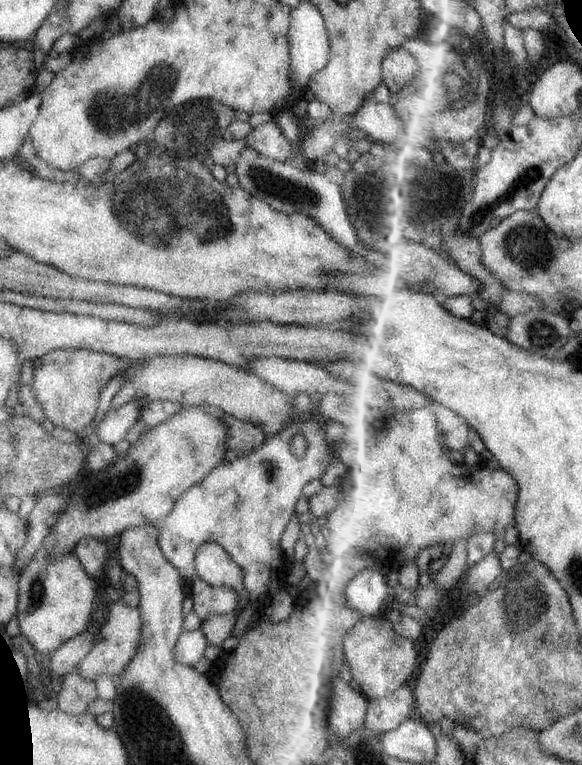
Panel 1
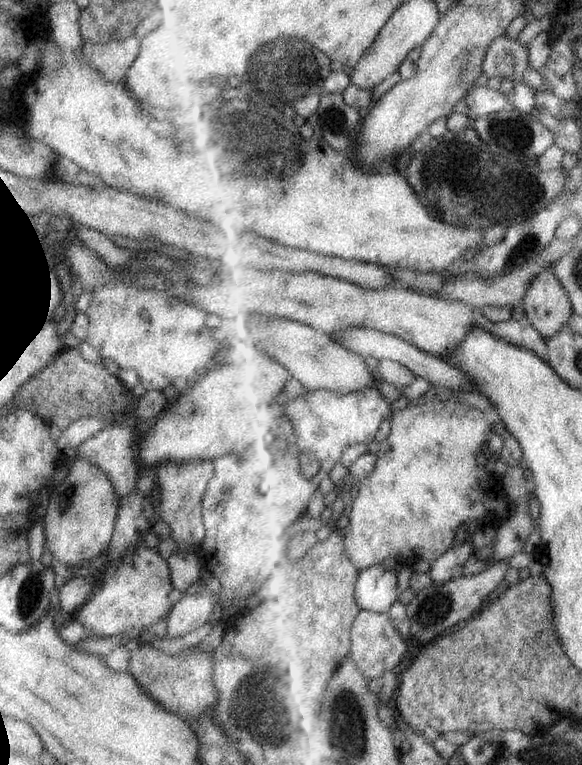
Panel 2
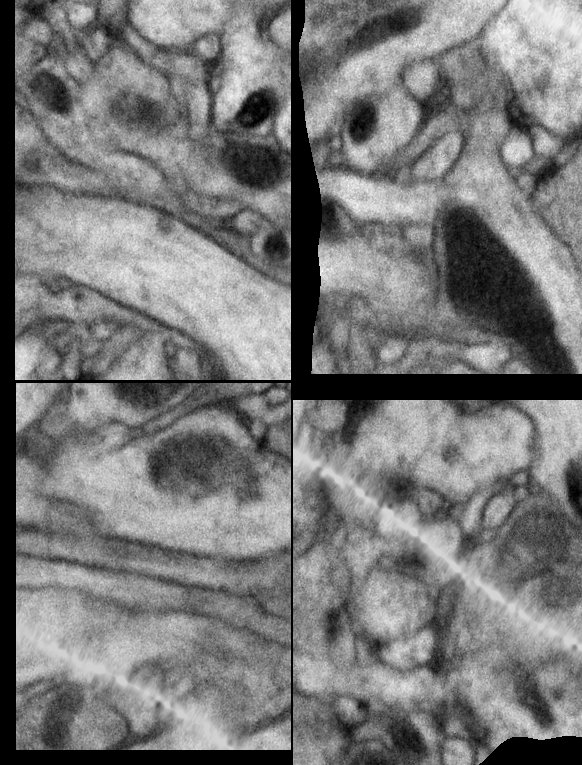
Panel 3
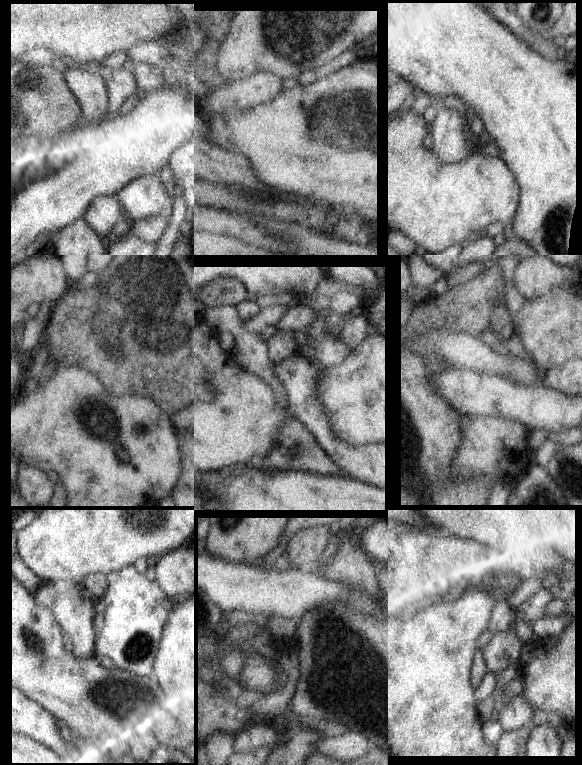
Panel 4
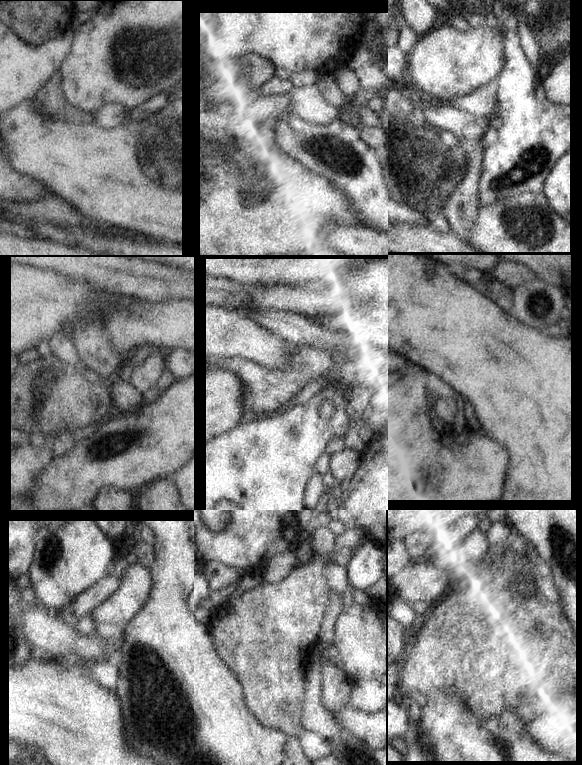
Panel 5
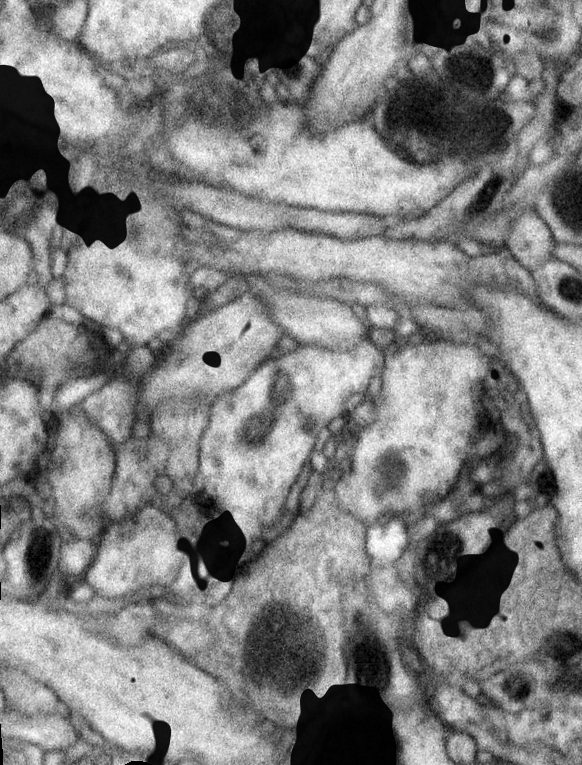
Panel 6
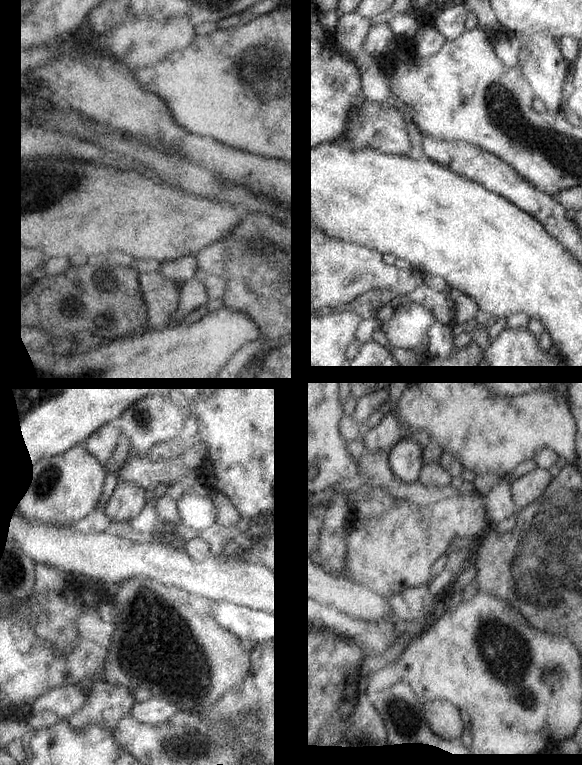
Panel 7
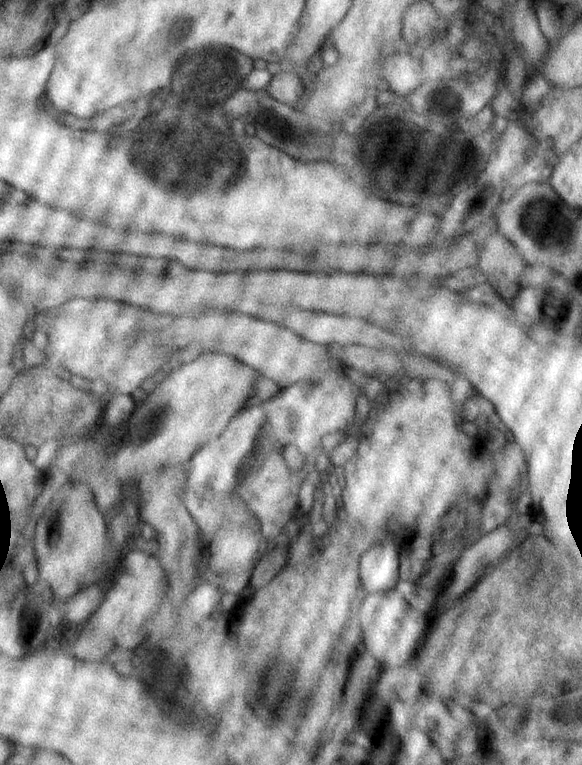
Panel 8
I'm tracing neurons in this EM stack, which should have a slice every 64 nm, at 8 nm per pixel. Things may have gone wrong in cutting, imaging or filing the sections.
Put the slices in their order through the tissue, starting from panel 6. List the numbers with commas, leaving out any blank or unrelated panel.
6, 2, 8, 1, 5, 3, 4, 7

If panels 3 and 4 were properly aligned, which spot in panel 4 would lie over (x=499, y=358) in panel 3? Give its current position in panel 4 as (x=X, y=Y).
(x=356, y=751)

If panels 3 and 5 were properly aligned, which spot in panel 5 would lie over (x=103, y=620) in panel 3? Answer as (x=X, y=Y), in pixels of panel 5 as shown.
(x=105, y=301)

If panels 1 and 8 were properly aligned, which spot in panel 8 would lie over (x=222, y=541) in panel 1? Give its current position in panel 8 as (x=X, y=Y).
(x=240, y=490)

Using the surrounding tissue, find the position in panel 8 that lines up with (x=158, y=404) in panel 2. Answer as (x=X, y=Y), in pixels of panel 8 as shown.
(x=128, y=408)

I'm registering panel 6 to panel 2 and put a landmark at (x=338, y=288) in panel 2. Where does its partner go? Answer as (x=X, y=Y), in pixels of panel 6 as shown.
(x=317, y=240)

